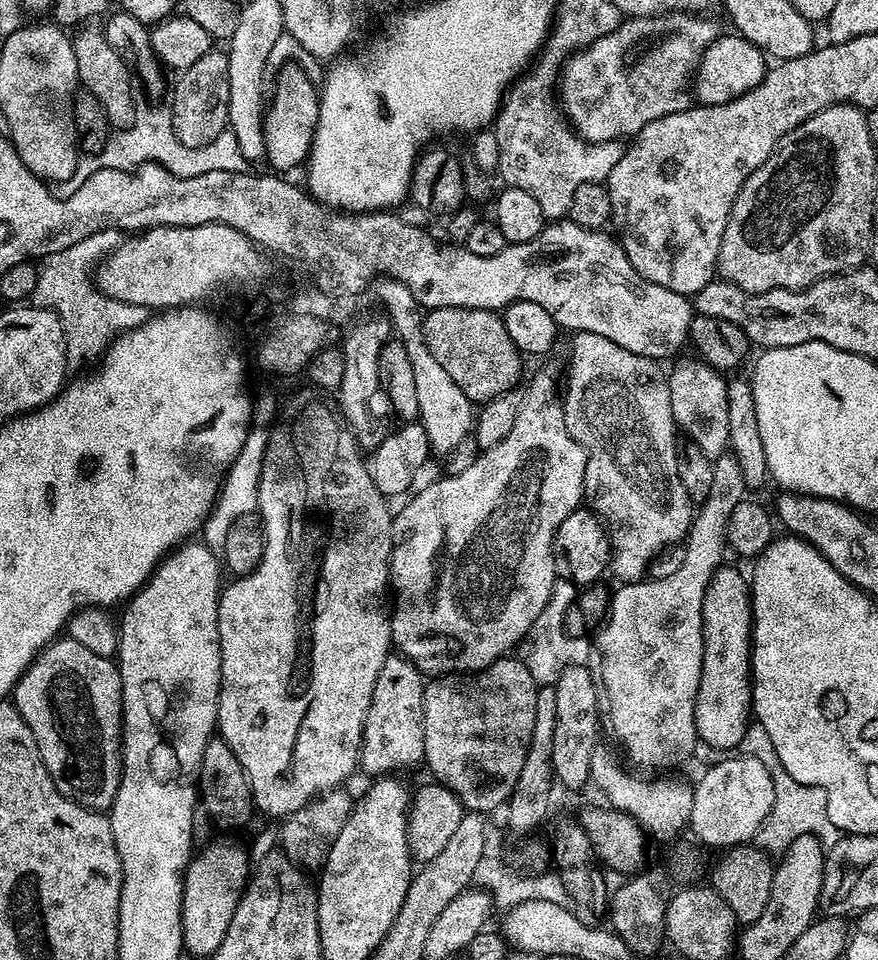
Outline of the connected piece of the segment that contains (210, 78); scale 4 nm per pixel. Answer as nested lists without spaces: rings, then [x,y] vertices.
[[[213,50],[202,54],[194,66],[183,69],[179,73],[176,85],[172,88],[172,129],[179,144],[184,144],[189,150],[204,150],[215,145],[225,135],[228,128],[228,115],[230,114],[230,66],[228,65],[228,53],[224,50]]]

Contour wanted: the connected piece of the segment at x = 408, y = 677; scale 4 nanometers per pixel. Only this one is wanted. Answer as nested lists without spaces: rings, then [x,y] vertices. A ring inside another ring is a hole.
[[[390,654],[378,670],[374,692],[370,694],[370,706],[366,710],[366,722],[362,730],[359,767],[365,768],[372,778],[384,778],[389,774],[400,774],[403,768],[412,768],[424,759],[424,690],[425,673],[419,672],[405,656]]]

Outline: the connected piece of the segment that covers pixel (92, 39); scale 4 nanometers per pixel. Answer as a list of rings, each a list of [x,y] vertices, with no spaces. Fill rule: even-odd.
[[[99,27],[84,28],[80,33],[75,33],[72,36],[72,45],[74,46],[74,62],[78,62],[79,87],[85,92],[94,94],[94,98],[98,98],[98,103],[101,104],[102,110],[106,110],[106,118],[113,129],[129,128],[136,121],[138,111],[136,96],[132,93],[132,80],[134,84],[134,76],[130,71],[129,61],[120,56],[118,50],[114,50],[114,46],[110,46],[110,42],[106,42],[103,31]]]

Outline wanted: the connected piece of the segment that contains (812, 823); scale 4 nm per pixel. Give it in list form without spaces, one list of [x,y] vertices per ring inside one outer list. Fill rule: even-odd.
[[[751,723],[745,730],[745,734],[738,747],[741,755],[757,758],[762,766],[770,773],[771,781],[774,785],[774,806],[771,807],[770,814],[767,815],[755,838],[755,844],[765,852],[780,856],[785,849],[793,844],[795,838],[813,835],[821,825],[824,826],[827,821],[826,814],[826,792],[821,787],[812,787],[809,784],[796,782],[778,758],[770,734],[762,725]]]

